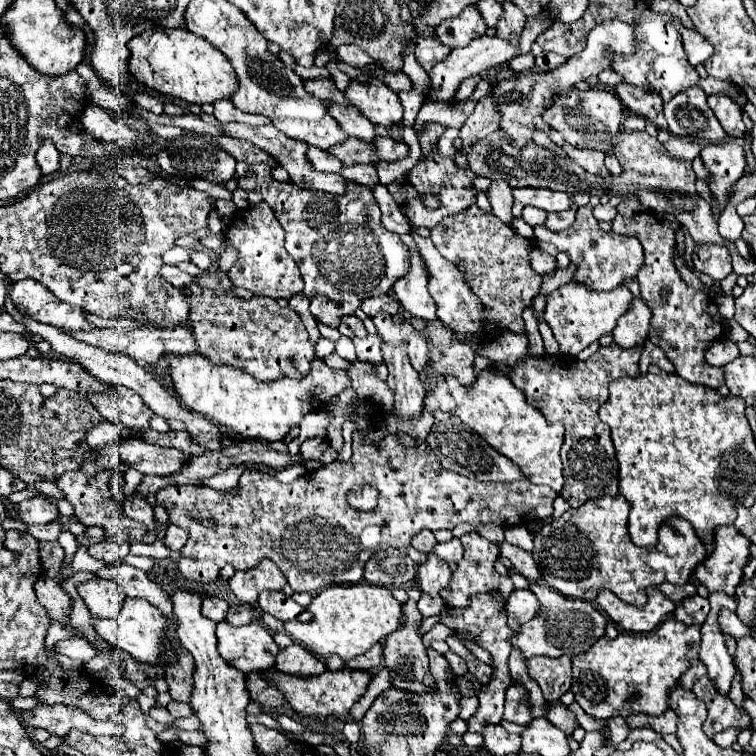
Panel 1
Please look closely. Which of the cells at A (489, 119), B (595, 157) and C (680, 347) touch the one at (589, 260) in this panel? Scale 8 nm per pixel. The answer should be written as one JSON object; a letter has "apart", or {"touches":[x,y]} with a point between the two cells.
{"A":"apart","B":"apart","C":{"touches":[640,244]}}

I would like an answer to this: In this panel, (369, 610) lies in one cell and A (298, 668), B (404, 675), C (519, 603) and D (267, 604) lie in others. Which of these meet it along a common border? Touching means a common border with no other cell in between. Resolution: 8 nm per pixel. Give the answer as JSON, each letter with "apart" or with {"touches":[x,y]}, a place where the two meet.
{"A":{"touches":[308,649]},"B":{"touches":[398,627]},"C":"apart","D":{"touches":[302,621]}}

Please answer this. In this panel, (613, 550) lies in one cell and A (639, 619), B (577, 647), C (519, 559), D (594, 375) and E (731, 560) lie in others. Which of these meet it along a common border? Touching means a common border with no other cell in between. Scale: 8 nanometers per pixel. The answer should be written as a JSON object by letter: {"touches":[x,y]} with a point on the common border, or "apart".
{"A":{"touches":[623,600]},"B":{"touches":[566,595]},"C":{"touches":[538,567]},"D":{"touches":[594,498]},"E":{"touches":[701,562]}}

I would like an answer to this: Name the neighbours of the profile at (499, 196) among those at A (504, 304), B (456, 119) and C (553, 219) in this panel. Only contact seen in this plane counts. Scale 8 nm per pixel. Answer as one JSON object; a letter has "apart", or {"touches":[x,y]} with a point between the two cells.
{"A":{"touches":[500,219]},"B":"apart","C":"apart"}

